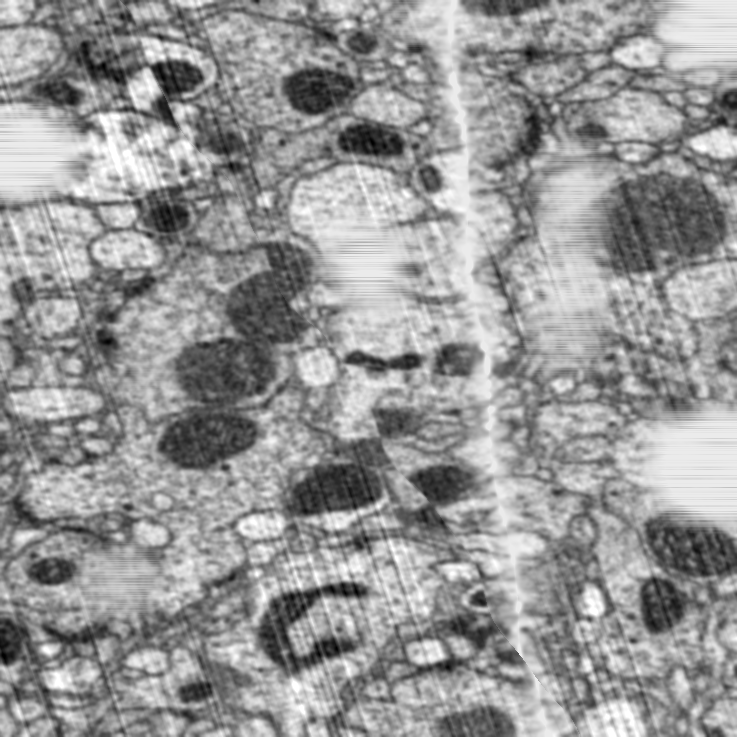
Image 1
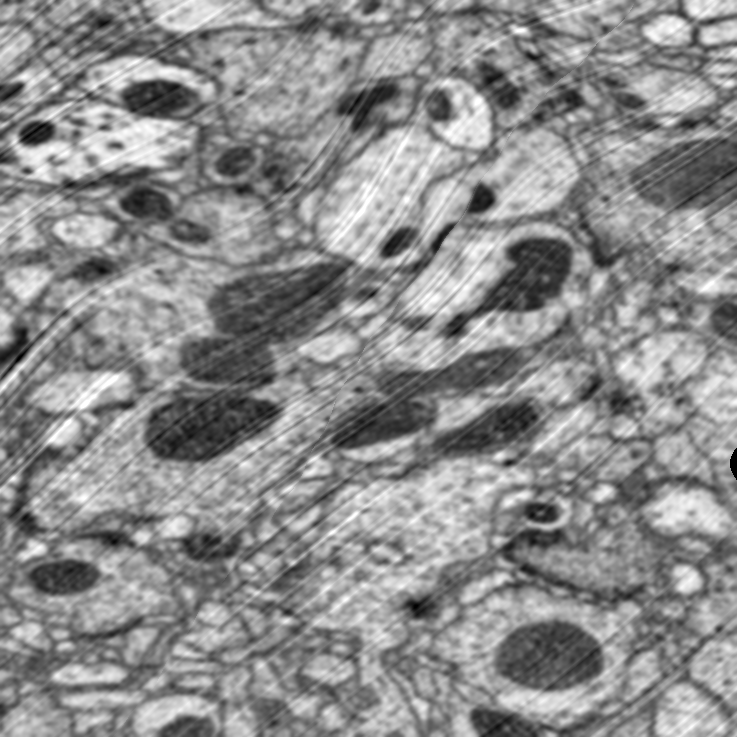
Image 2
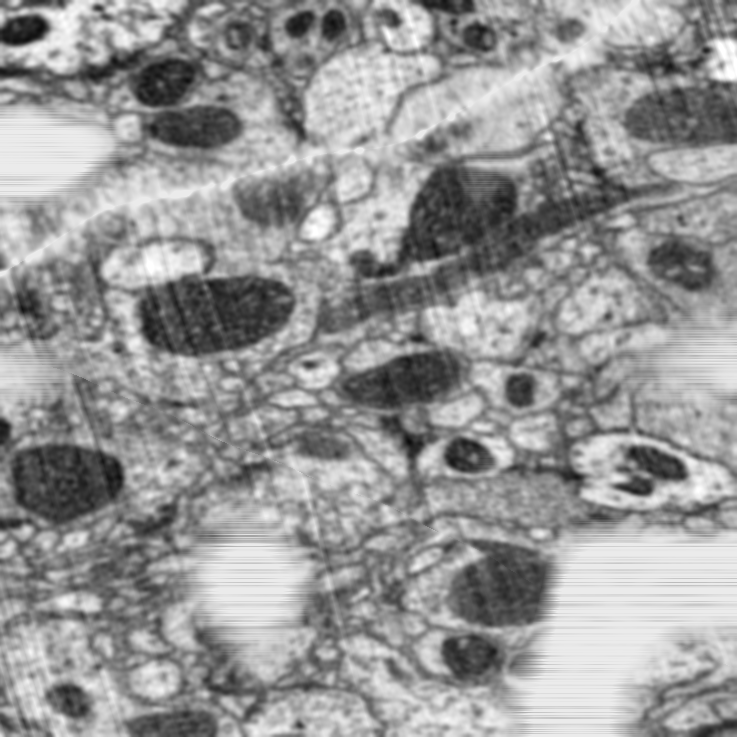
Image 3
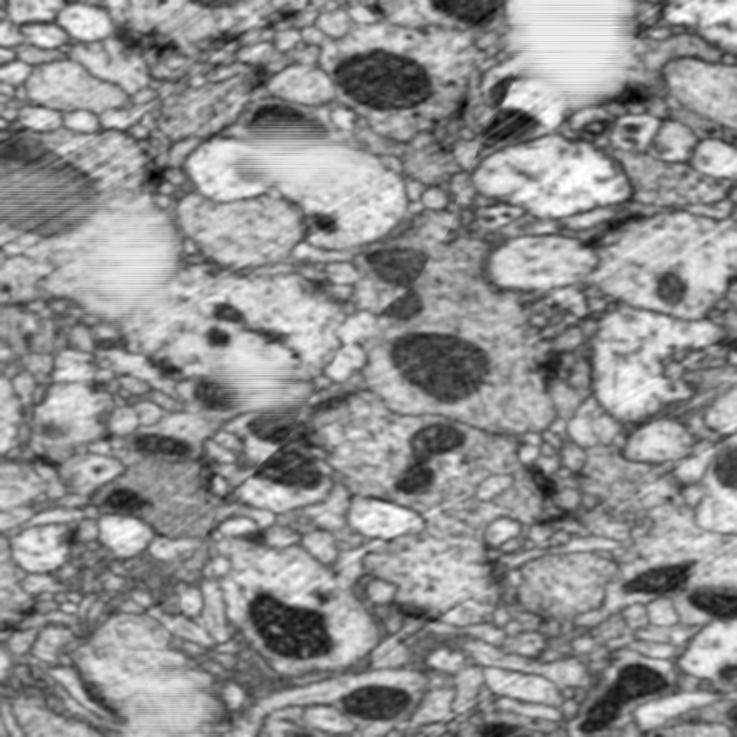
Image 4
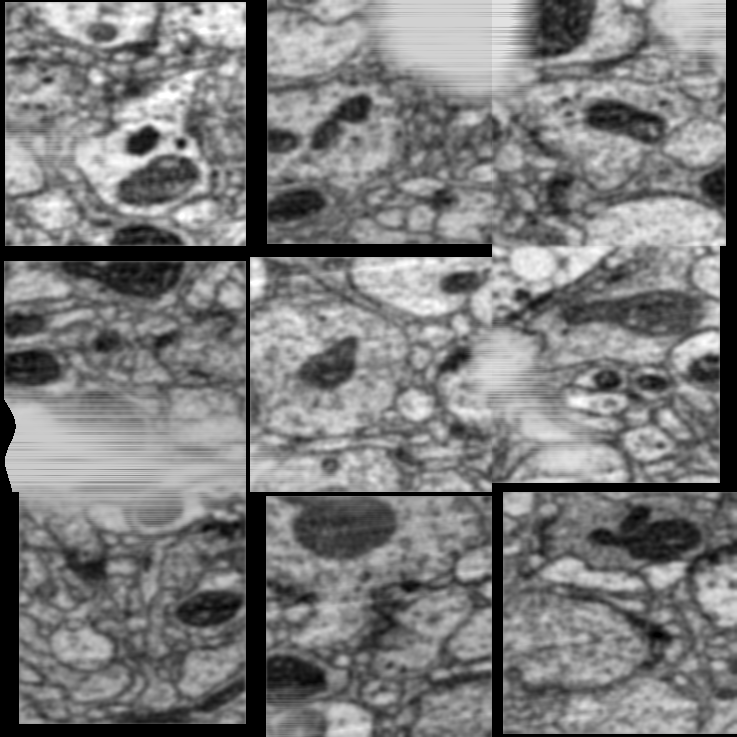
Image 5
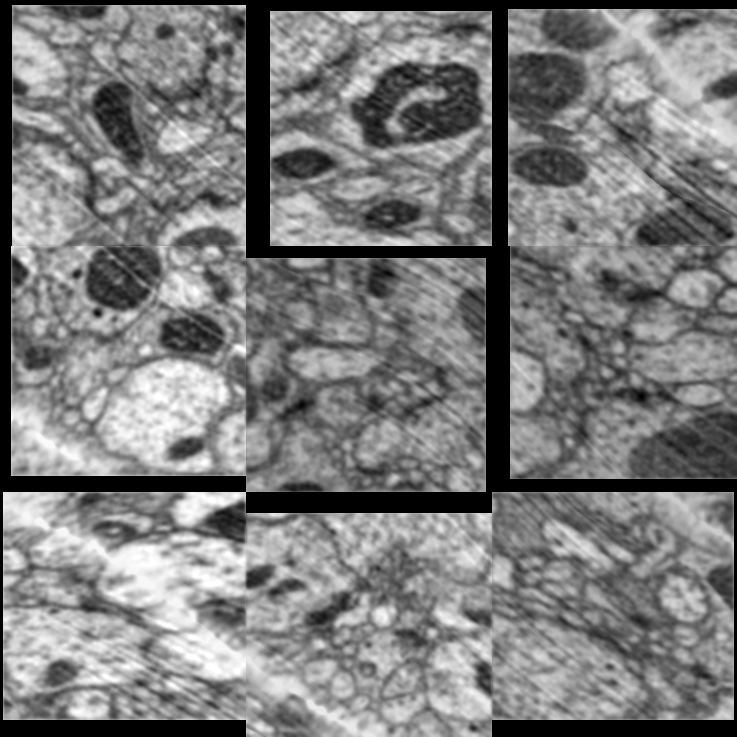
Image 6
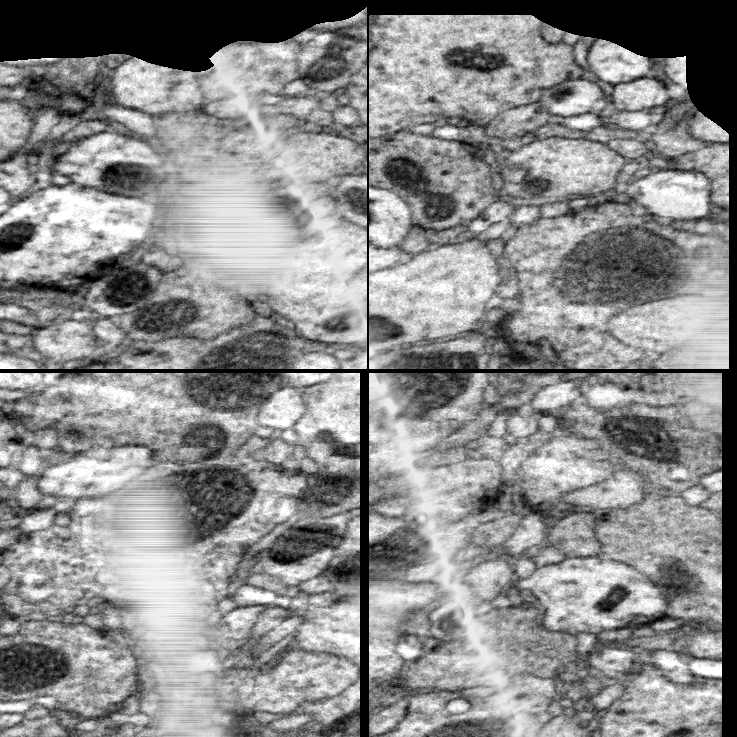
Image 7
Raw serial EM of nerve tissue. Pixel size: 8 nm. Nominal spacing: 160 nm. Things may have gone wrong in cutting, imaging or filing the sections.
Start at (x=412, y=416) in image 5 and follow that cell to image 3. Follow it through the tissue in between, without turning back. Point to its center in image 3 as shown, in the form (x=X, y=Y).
(x=319, y=223)

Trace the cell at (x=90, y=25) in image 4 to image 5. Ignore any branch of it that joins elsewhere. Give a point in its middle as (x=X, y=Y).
(x=486, y=562)

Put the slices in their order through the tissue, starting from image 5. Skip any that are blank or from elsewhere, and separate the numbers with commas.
5, 4, 6, 1, 2, 7, 3

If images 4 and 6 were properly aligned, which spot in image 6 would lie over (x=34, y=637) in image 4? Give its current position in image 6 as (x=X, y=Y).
(x=688, y=686)

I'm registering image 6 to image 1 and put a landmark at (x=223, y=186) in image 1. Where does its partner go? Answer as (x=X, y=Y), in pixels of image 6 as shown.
(x=24, y=374)

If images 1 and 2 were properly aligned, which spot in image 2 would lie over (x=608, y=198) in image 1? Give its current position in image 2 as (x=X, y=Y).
(x=654, y=157)

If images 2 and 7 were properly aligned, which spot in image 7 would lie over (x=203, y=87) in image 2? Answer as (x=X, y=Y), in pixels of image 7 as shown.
(x=161, y=163)

